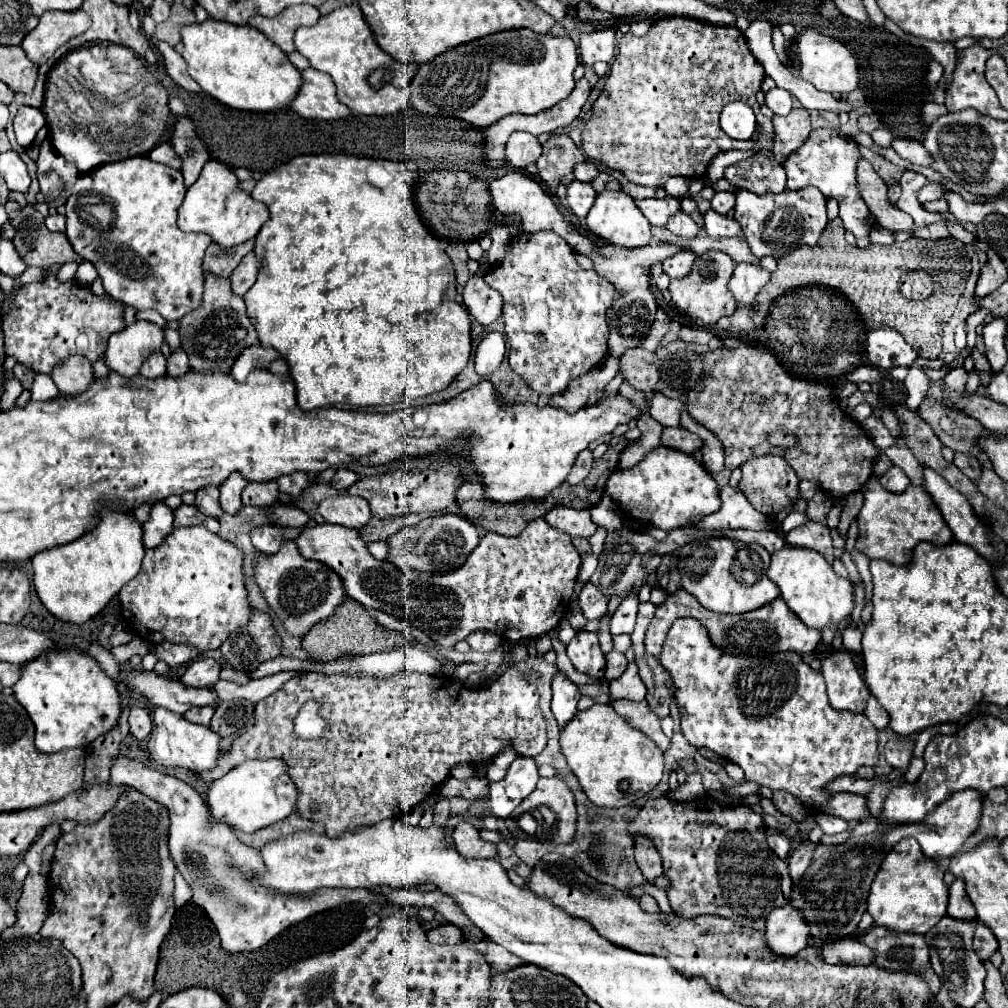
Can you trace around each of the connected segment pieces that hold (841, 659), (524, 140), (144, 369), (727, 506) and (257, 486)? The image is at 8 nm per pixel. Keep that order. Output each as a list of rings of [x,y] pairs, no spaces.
[[[841,649],[823,661],[821,673],[827,683],[827,695],[833,709],[847,709],[863,713],[871,697],[869,687],[863,683],[849,651]]]
[[[515,131],[505,143],[505,157],[513,167],[527,167],[529,163],[535,163],[539,155],[541,155],[541,143],[531,133]]]
[[[155,351],[155,353],[147,359],[147,363],[141,365],[141,371],[139,371],[139,373],[141,373],[143,377],[147,377],[147,379],[157,379],[157,377],[163,377],[165,371],[167,371],[167,359],[163,357],[163,353]]]
[[[725,485],[720,490],[721,509],[715,515],[707,515],[707,519],[699,519],[699,523],[691,523],[691,527],[699,527],[701,531],[731,531],[731,529],[751,529],[763,531],[769,527],[767,517],[751,503],[741,489],[733,489]]]
[[[247,483],[243,489],[243,505],[253,505],[253,507],[269,507],[277,503],[279,497],[279,487],[277,483]]]

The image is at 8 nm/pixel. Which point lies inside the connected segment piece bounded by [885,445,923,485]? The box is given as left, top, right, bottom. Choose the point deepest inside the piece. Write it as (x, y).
(901, 456)

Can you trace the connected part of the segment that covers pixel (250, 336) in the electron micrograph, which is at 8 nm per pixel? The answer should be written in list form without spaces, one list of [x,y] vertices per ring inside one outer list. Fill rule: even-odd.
[[[219,275],[205,277],[203,305],[197,311],[187,313],[183,319],[179,319],[179,323],[183,351],[189,355],[191,369],[199,373],[229,373],[243,349],[257,343],[257,331],[247,317],[243,297],[231,291],[231,279],[219,279]]]

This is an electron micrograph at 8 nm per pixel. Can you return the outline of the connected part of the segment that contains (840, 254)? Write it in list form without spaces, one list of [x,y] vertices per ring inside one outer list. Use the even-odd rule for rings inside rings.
[[[837,217],[829,221],[829,225],[823,229],[823,235],[819,237],[817,245],[799,247],[793,253],[783,255],[783,259],[779,259],[769,283],[759,291],[756,303],[769,305],[777,295],[785,293],[787,289],[821,283],[825,287],[839,289],[855,303],[863,321],[867,323],[867,331],[875,327],[891,327],[905,337],[905,341],[919,353],[919,357],[935,359],[941,355],[943,325],[953,315],[957,299],[961,297],[965,283],[969,279],[969,273],[971,261],[967,257],[965,245],[955,237],[937,241],[911,237],[903,243],[869,245],[865,249],[859,249],[845,241],[843,223]],[[913,269],[927,271],[935,281],[935,289],[931,297],[927,297],[925,301],[909,301],[899,293],[901,273]]]

